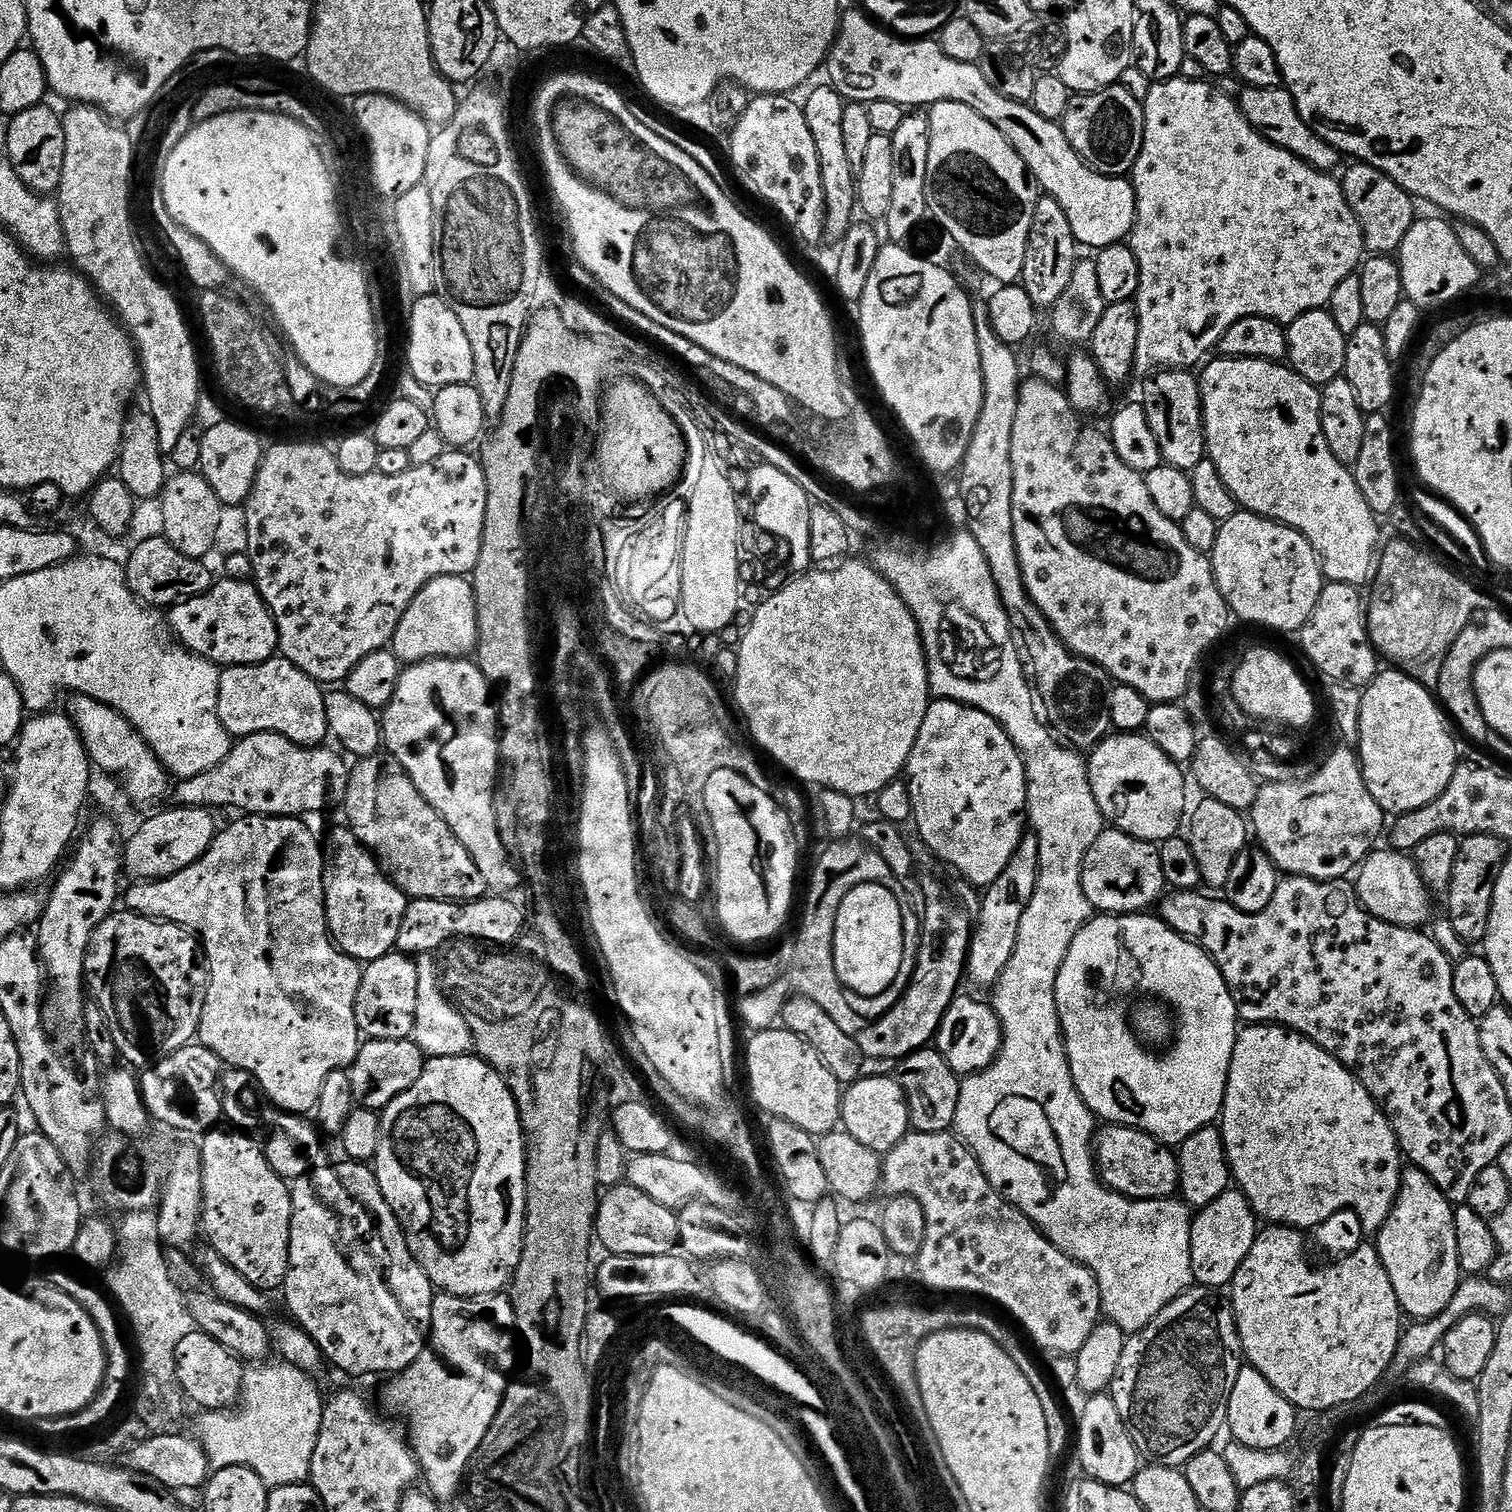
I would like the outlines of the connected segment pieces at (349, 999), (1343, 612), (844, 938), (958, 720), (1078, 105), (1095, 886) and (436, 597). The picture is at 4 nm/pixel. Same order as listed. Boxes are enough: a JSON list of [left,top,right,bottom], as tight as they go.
[[127,815,364,1114],[1298,583,1378,686],[834,885,903,996],[906,699,1028,890],[1062,86,1144,177],[1082,828,1166,915],[391,576,478,665]]

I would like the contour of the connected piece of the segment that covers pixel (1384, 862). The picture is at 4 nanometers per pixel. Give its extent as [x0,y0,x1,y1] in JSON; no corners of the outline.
[1355,850,1433,929]

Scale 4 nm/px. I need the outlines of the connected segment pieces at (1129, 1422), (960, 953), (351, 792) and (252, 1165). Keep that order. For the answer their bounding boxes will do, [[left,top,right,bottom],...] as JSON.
[[1110,1286,1244,1469],[858,879,974,1062],[342,754,488,902],[198,1130,292,1294]]

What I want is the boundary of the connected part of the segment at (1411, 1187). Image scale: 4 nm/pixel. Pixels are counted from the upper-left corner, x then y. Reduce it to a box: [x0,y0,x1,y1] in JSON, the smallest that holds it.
[1374,1167,1462,1321]

